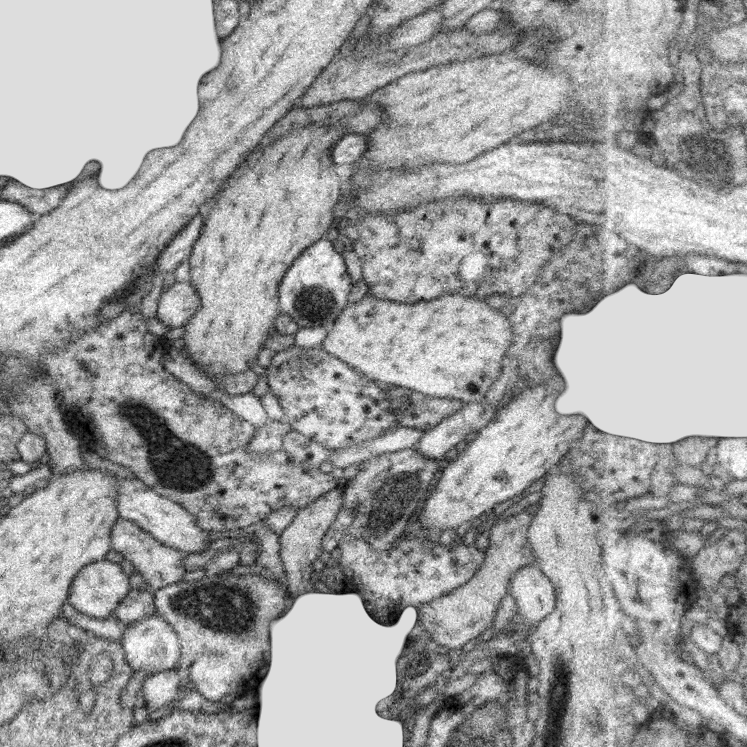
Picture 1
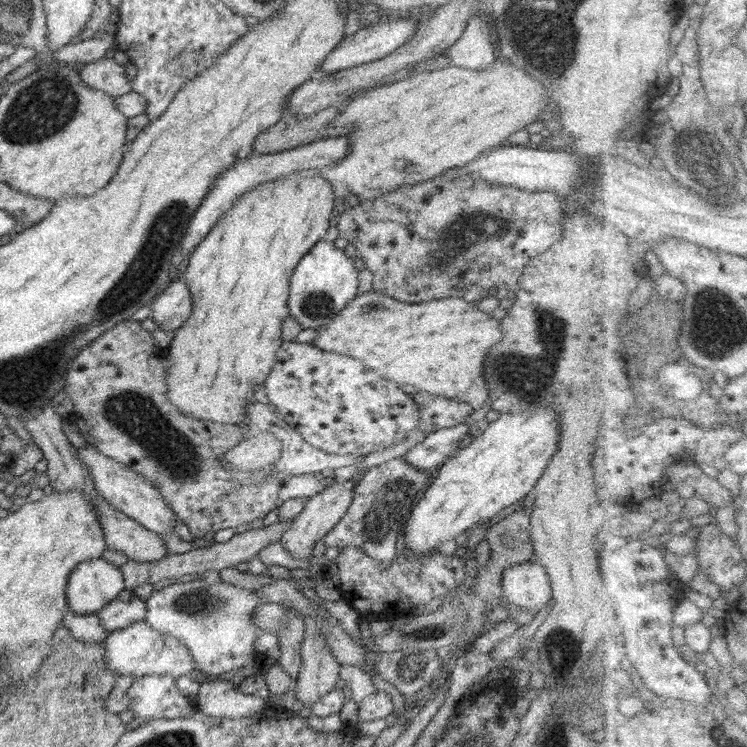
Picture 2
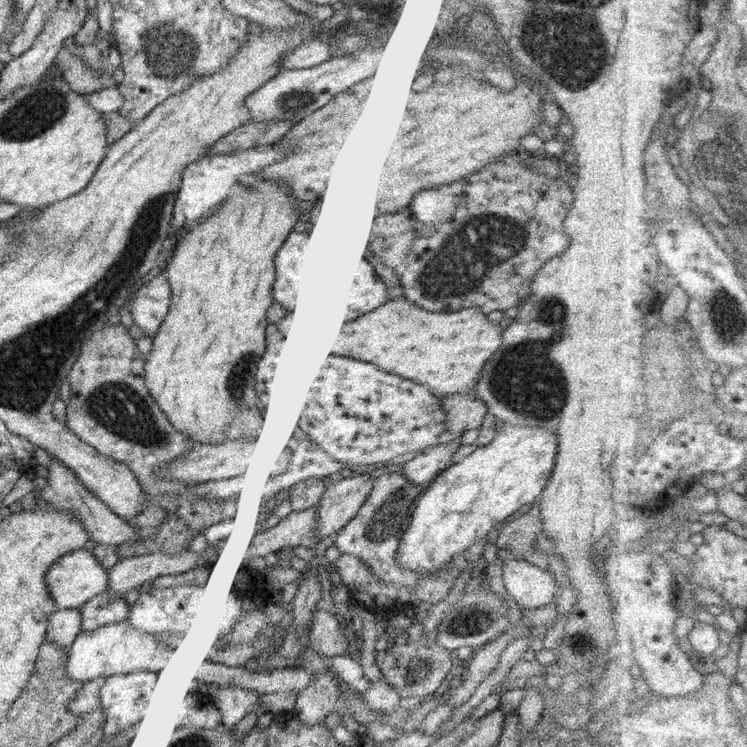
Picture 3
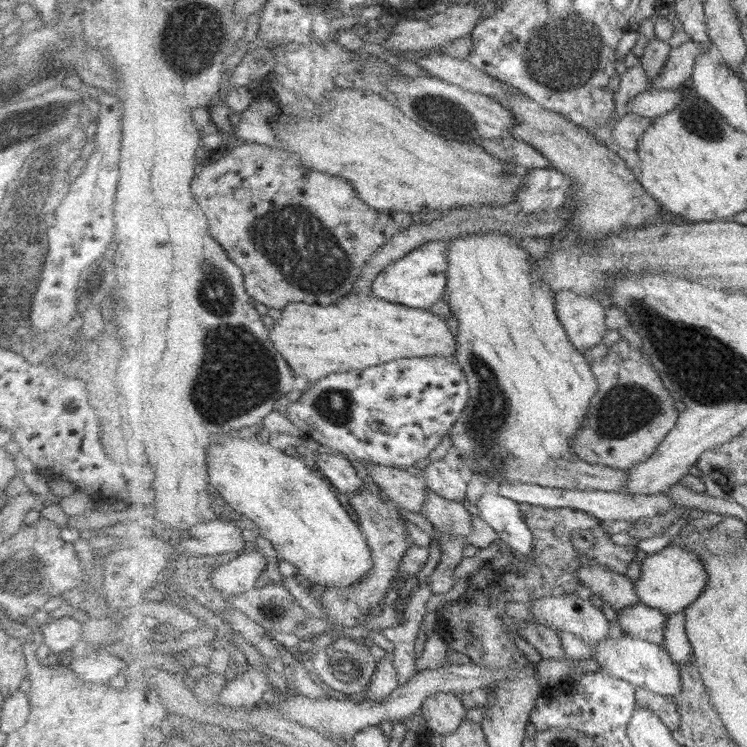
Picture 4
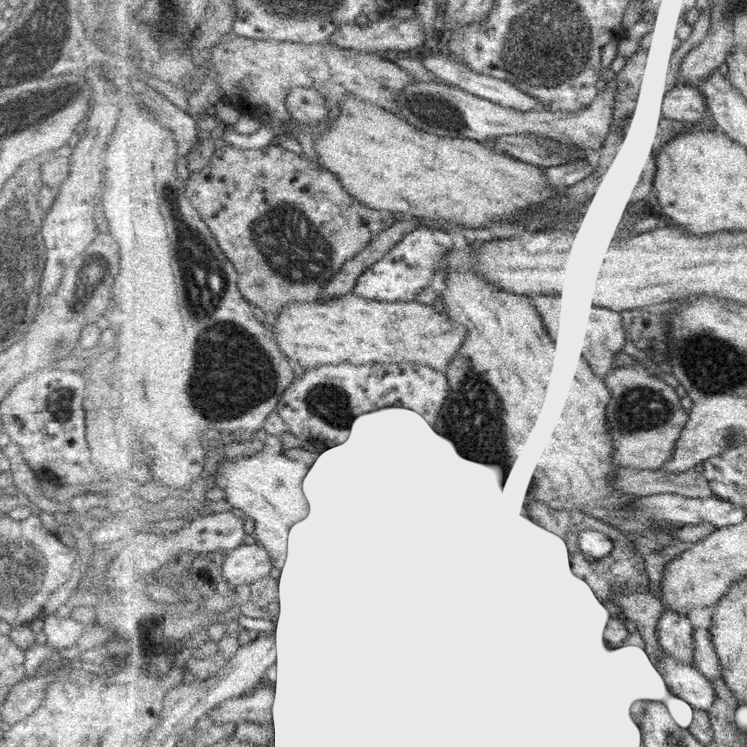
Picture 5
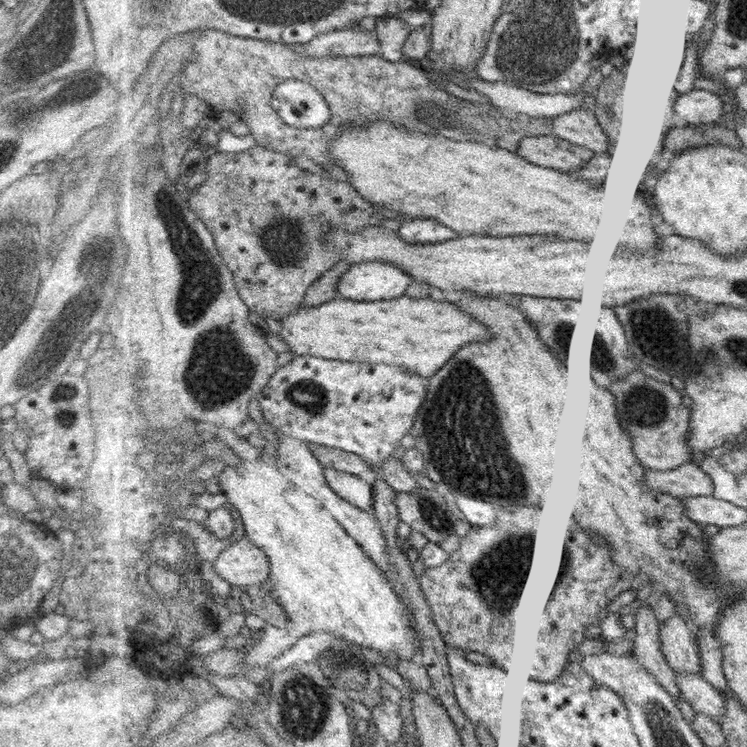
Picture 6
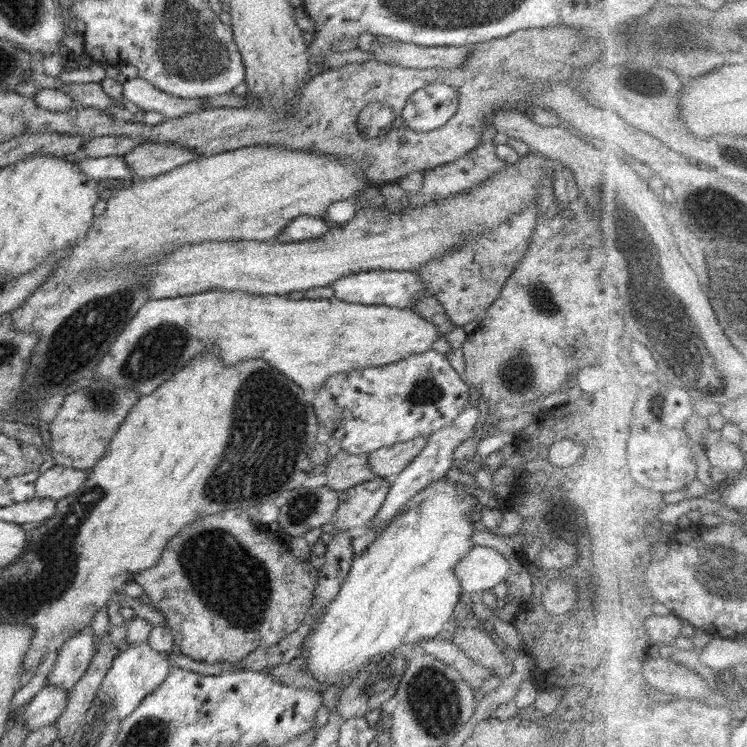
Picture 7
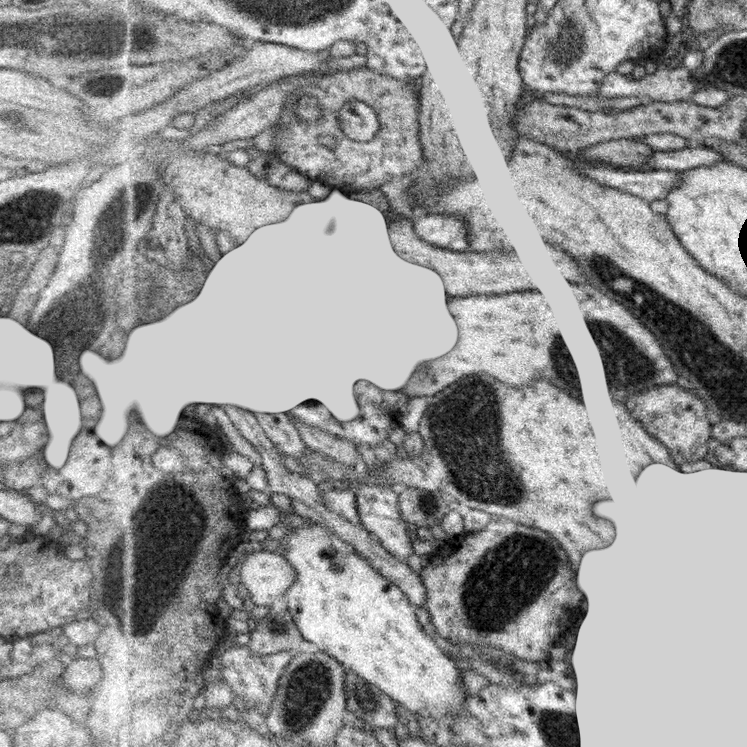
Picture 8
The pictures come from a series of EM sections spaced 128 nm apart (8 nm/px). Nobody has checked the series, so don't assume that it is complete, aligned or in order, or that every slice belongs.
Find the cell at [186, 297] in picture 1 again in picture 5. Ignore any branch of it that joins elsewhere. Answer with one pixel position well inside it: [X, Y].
[596, 332]

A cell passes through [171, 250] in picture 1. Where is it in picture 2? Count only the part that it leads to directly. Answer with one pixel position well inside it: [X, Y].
[246, 174]

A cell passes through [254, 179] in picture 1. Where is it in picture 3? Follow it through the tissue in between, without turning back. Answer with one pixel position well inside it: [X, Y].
[201, 375]

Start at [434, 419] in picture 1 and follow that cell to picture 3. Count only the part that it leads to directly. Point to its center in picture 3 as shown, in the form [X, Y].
[466, 414]

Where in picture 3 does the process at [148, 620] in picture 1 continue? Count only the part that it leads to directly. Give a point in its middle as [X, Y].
[117, 649]

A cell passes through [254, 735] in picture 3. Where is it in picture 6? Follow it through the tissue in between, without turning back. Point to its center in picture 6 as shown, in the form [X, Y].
[506, 594]

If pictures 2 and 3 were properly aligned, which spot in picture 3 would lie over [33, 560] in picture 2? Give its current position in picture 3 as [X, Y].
[26, 557]

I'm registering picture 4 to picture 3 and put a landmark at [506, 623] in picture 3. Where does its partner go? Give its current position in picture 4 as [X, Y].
[252, 619]

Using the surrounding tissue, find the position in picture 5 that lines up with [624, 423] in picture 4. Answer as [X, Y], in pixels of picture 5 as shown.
[630, 425]

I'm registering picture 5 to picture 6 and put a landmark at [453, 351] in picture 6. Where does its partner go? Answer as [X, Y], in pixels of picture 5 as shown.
[462, 352]

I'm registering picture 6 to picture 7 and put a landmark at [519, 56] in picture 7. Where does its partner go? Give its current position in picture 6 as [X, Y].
[210, 52]

